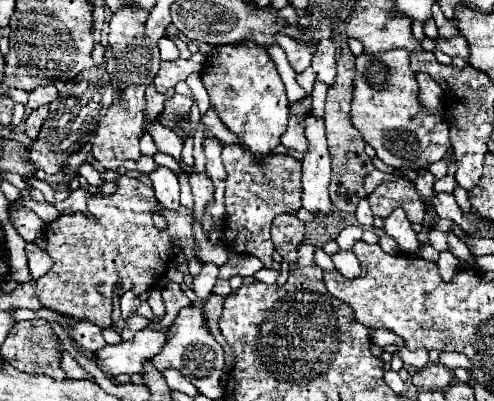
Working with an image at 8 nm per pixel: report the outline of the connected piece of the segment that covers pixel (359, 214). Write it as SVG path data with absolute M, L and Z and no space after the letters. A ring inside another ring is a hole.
M362 198L362 202L358 204L358 210L356 210L356 218L362 226L372 226L374 224L374 214L372 214L372 208L368 206L368 198Z

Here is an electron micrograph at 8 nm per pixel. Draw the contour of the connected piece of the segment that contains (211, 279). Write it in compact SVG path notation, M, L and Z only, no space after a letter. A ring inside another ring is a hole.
M204 263L204 272L200 272L196 278L194 278L194 294L200 298L200 300L206 300L210 294L212 294L212 286L218 278L219 267L212 263Z

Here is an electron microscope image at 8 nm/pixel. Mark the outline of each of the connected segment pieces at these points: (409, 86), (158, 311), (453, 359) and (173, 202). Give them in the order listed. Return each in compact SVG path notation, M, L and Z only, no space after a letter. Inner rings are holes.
M392 50L392 52L384 52L384 54L360 54L356 58L356 94L352 100L352 124L354 128L362 134L362 138L374 146L376 156L392 166L392 168L408 168L408 170L422 170L428 168L428 164L438 162L444 158L444 150L450 144L448 138L448 122L442 116L434 116L428 114L428 110L424 110L420 106L418 100L418 84L414 78L414 72L410 68L410 60L408 60L408 50Z
M152 288L148 296L148 304L154 308L154 316L162 318L164 316L164 300L162 300L162 288Z
M442 352L440 354L440 364L444 364L450 370L454 370L458 366L462 366L462 368L468 370L472 366L472 362L464 354L458 354L458 352Z
M156 166L156 170L150 172L148 178L152 180L156 198L162 208L178 208L180 206L180 184L178 184L176 174L170 168Z

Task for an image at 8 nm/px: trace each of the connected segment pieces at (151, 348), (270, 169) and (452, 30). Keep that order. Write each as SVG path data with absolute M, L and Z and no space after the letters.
M140 330L132 342L106 344L94 352L94 362L106 374L134 374L142 370L142 362L154 358L164 344L164 330Z
M224 144L222 162L228 172L226 178L226 226L224 226L224 244L240 254L252 254L264 262L266 268L272 266L272 240L270 224L276 214L288 212L294 214L302 202L302 164L288 154L272 154L260 164L254 154L242 144Z
M434 6L434 22L436 22L438 34L440 34L442 38L454 38L454 36L460 34L458 28L456 28L456 24L454 24L454 20L444 18L444 14L438 10L438 6Z

